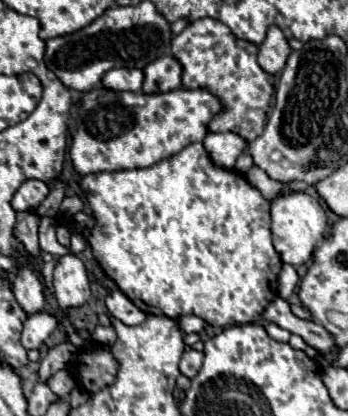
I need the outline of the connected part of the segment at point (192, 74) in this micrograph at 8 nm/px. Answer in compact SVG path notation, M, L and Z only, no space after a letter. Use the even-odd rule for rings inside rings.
M198 19L172 39L170 51L182 65L182 87L206 89L222 103L222 109L208 123L212 133L232 131L246 141L254 141L262 135L270 99L274 95L274 75L262 71L256 63L258 47L254 43L236 39L230 27L216 19Z

